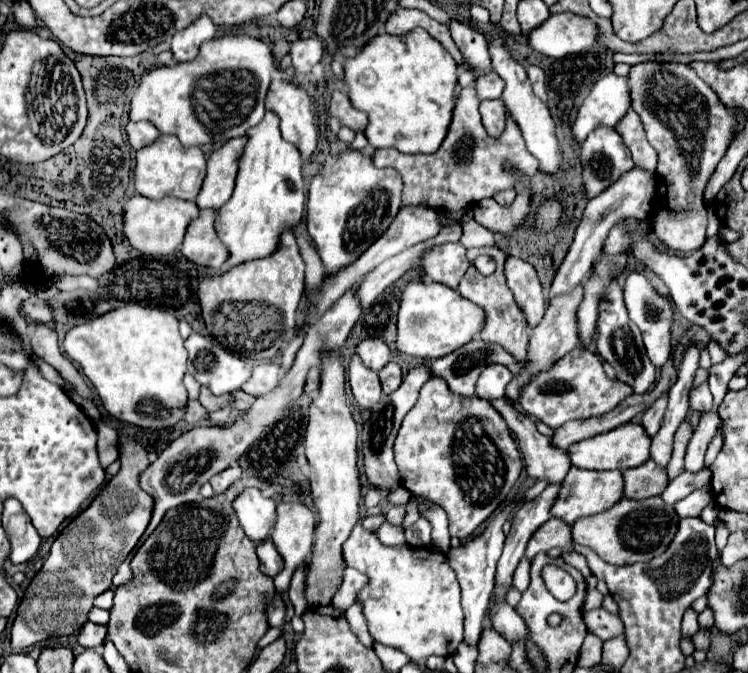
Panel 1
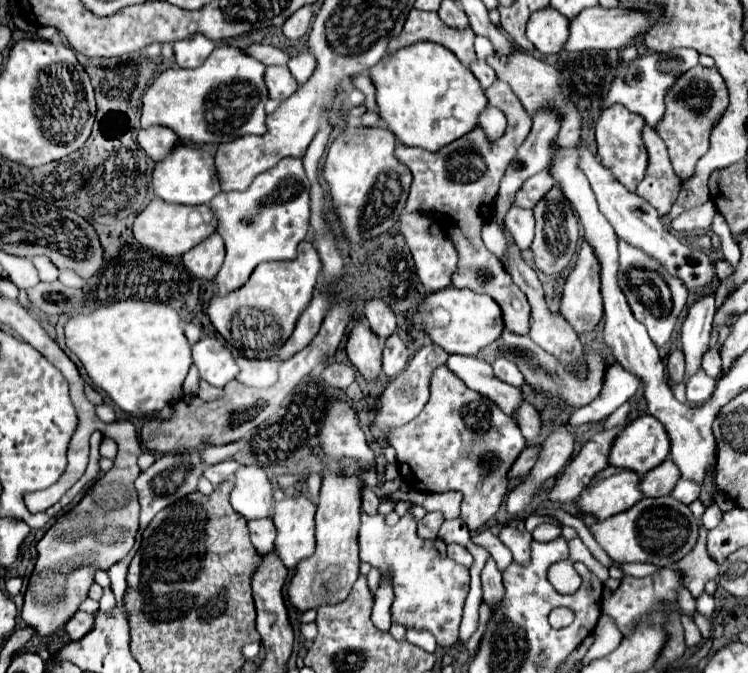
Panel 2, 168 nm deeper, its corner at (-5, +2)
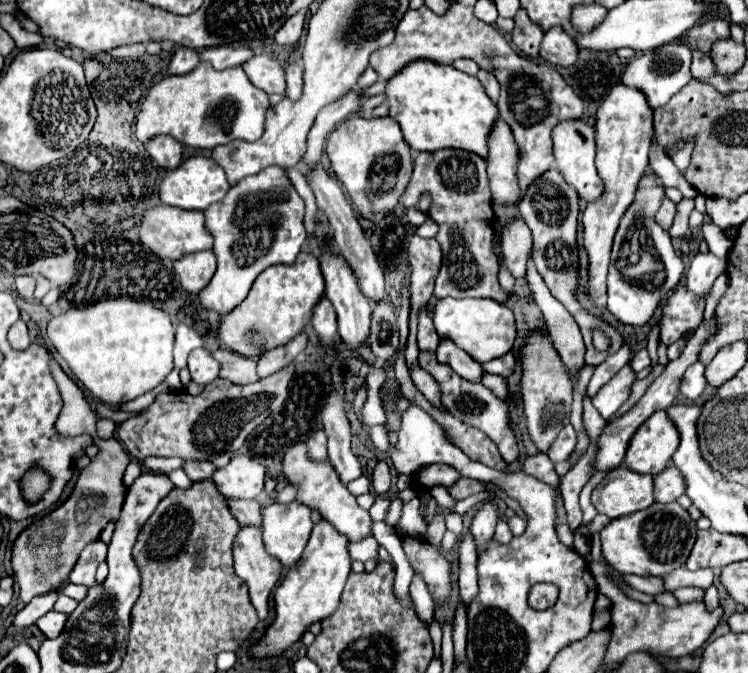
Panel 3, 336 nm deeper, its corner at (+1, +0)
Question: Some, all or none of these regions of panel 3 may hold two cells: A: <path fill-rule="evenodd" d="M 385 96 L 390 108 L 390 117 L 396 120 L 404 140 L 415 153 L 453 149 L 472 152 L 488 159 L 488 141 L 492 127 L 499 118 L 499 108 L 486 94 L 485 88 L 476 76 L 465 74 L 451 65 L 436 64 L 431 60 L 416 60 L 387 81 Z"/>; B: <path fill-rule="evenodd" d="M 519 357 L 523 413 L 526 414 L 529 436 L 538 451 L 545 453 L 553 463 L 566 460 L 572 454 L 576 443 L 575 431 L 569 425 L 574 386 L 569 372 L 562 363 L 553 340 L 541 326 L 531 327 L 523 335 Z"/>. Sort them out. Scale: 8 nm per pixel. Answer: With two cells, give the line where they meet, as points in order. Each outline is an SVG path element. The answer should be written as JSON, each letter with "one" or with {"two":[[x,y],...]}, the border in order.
{"A":"one","B":{"two":[[568,425],[557,434],[545,452]]}}

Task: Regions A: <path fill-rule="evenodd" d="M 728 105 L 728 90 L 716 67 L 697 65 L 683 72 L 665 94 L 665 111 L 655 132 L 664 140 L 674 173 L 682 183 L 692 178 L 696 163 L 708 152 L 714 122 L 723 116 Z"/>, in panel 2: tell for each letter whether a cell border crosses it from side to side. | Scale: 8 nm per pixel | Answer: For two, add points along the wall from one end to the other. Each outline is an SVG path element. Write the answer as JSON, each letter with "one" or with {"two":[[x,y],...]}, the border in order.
{"A":"one"}

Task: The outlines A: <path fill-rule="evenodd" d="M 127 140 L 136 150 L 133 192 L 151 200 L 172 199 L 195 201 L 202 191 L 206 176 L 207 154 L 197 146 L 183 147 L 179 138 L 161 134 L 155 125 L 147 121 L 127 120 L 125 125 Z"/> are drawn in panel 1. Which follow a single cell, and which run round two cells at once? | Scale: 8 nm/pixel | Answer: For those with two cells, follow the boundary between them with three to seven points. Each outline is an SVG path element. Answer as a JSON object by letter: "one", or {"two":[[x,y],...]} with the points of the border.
{"A":{"two":[[162,135],[152,143],[136,151]]}}

